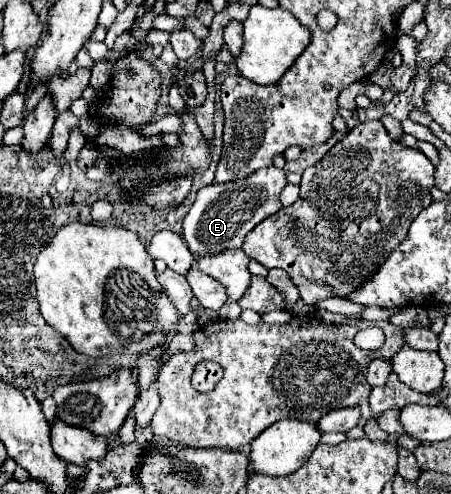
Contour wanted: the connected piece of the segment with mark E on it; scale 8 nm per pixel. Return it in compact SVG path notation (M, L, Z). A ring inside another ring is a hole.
M269 166L231 184L209 184L197 192L197 198L183 218L183 240L195 256L211 256L225 250L239 250L247 232L261 220L281 210L279 194L287 184L285 172Z

